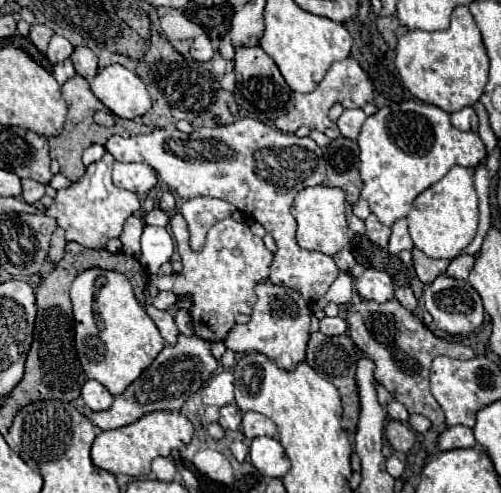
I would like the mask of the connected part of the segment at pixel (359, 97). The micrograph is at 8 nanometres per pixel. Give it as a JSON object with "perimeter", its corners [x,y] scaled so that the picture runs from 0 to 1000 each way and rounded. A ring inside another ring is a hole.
{"perimeter":[[[689,118],[681,126],[669,126],[649,158],[637,166],[637,174],[617,187],[617,191],[589,191],[589,215],[585,223],[577,223],[569,235],[561,235],[549,256],[565,268],[589,268],[597,256],[617,256],[621,264],[637,264],[645,272],[653,272],[661,284],[677,280],[677,264],[673,252],[653,243],[653,227],[665,211],[681,211],[685,219],[725,219],[729,211],[745,207],[745,170],[737,162],[737,154],[721,142],[721,134],[713,130],[713,122],[705,118]]]}

